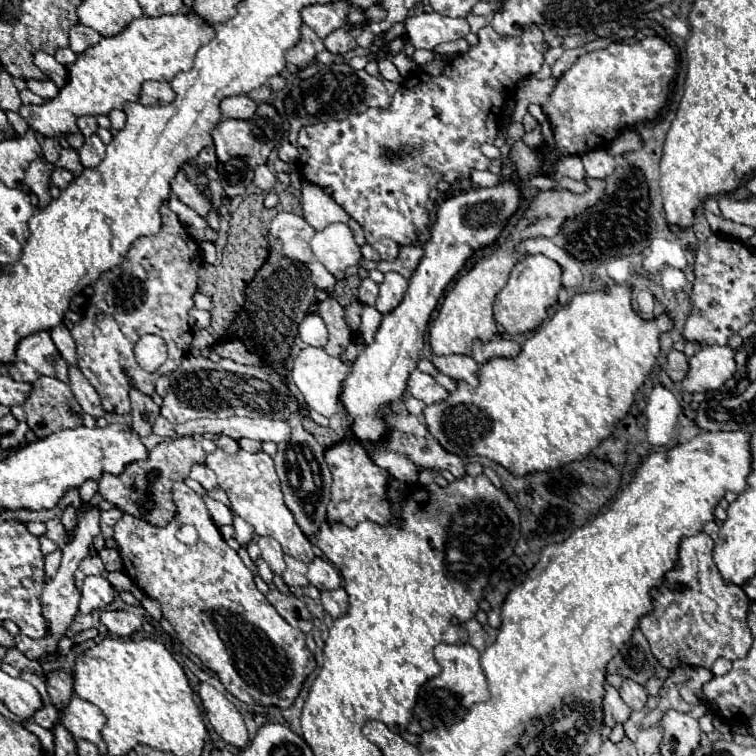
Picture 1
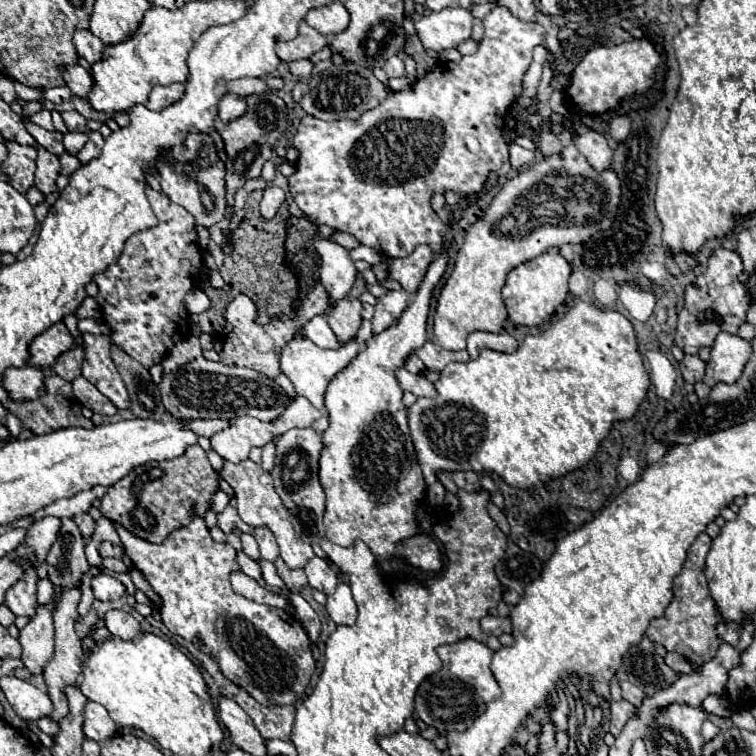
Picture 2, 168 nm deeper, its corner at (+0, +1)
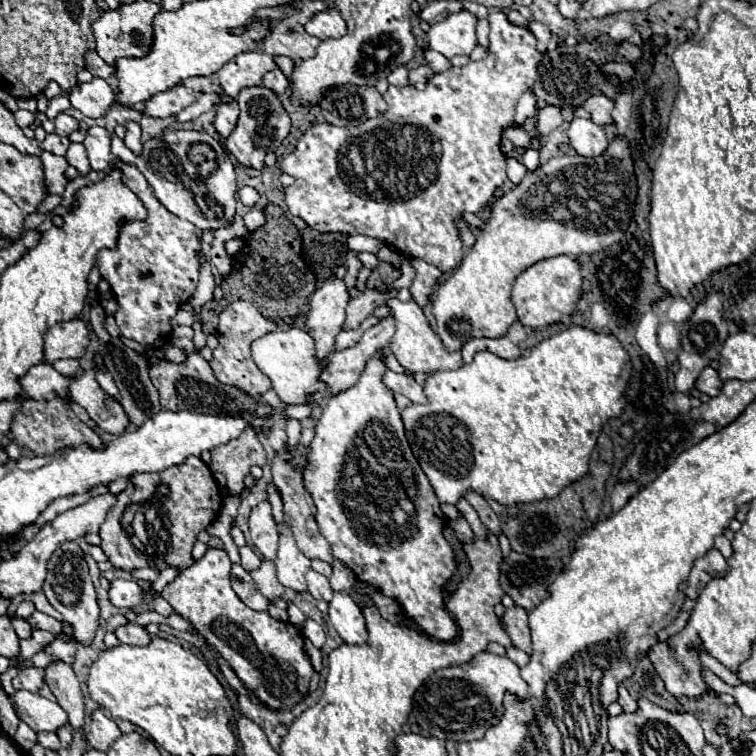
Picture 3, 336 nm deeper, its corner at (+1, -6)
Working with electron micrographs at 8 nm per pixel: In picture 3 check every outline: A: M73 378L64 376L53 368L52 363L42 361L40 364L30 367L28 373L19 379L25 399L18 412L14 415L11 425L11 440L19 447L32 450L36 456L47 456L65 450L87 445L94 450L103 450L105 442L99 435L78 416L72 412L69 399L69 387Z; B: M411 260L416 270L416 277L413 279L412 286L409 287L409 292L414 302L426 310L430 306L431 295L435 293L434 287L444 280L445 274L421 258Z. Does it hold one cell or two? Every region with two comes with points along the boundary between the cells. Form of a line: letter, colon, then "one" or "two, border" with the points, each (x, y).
A: two, border (25, 397), (38, 400), (47, 400), (57, 396), (68, 397)
B: one

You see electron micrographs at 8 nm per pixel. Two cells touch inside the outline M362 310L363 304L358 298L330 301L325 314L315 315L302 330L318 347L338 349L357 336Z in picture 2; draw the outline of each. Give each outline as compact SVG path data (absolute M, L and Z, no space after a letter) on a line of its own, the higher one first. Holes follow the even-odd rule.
M358 298L330 301L324 317L340 346L357 336L359 326L362 324L362 310L363 304Z
M315 315L310 321L302 327L306 338L313 341L315 345L322 349L338 349L340 348L340 343L337 342L335 334L329 327L327 320L325 320L324 315Z

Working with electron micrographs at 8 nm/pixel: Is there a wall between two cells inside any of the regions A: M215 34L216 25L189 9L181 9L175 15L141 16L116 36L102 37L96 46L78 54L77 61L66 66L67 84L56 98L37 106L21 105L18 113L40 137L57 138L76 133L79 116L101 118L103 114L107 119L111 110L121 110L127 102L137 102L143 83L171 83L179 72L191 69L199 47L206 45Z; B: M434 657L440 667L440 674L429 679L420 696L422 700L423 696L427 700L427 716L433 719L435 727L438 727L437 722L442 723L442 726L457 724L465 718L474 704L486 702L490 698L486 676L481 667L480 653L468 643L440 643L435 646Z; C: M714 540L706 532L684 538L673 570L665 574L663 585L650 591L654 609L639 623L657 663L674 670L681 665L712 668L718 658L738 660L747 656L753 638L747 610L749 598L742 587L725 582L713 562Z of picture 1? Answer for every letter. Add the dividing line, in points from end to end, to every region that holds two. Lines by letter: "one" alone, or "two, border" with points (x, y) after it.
A: one
B: one
C: one

